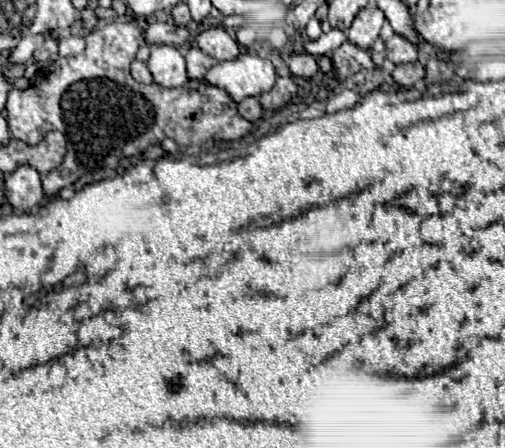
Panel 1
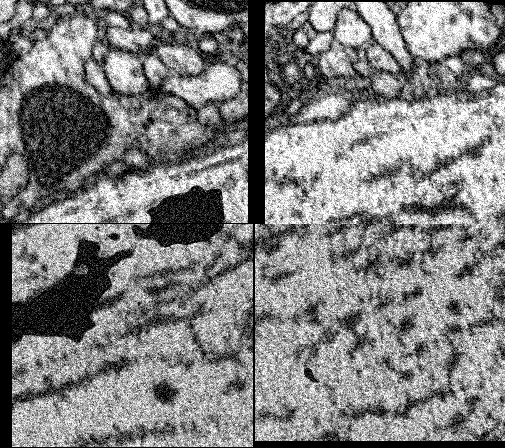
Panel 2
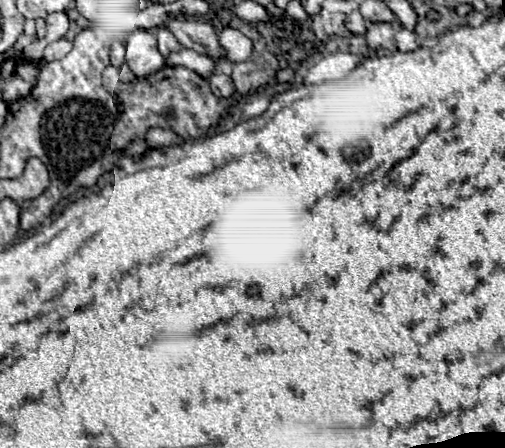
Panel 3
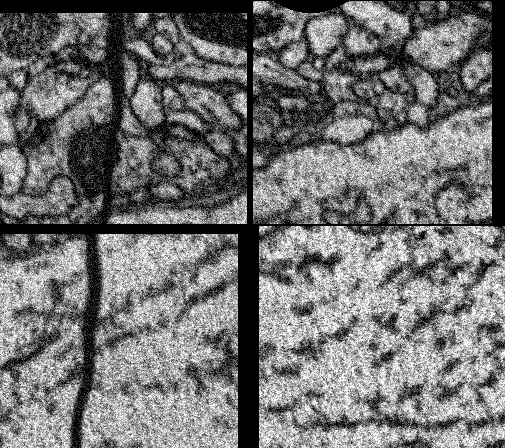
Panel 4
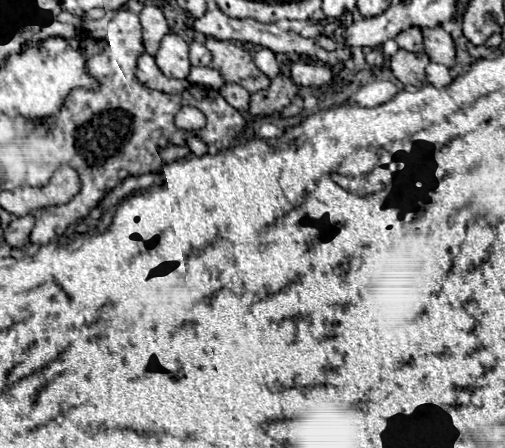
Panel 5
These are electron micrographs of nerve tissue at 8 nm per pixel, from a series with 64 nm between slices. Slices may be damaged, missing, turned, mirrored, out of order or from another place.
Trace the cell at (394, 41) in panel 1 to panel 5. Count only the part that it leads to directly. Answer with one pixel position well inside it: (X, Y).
(410, 40)

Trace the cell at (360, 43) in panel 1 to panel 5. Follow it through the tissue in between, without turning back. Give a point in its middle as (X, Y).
(372, 3)

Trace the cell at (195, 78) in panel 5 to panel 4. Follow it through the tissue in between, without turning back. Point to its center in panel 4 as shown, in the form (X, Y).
(190, 119)

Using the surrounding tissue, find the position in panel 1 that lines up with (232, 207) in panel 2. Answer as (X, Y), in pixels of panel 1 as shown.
(248, 210)

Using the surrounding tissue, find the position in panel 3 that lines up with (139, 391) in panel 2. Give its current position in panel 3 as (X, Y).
(157, 371)

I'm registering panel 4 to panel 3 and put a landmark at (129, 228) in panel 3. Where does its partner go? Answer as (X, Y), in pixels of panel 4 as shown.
(109, 266)

